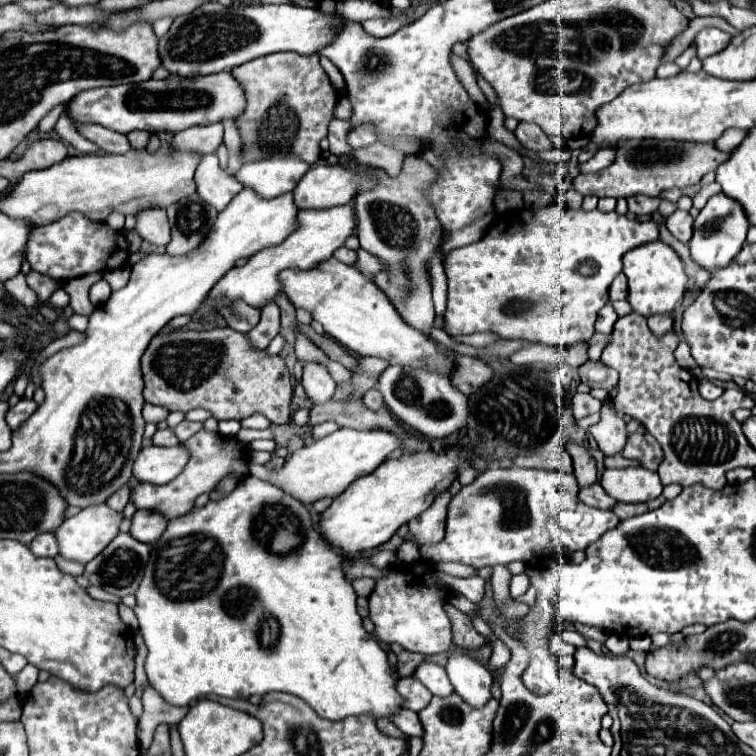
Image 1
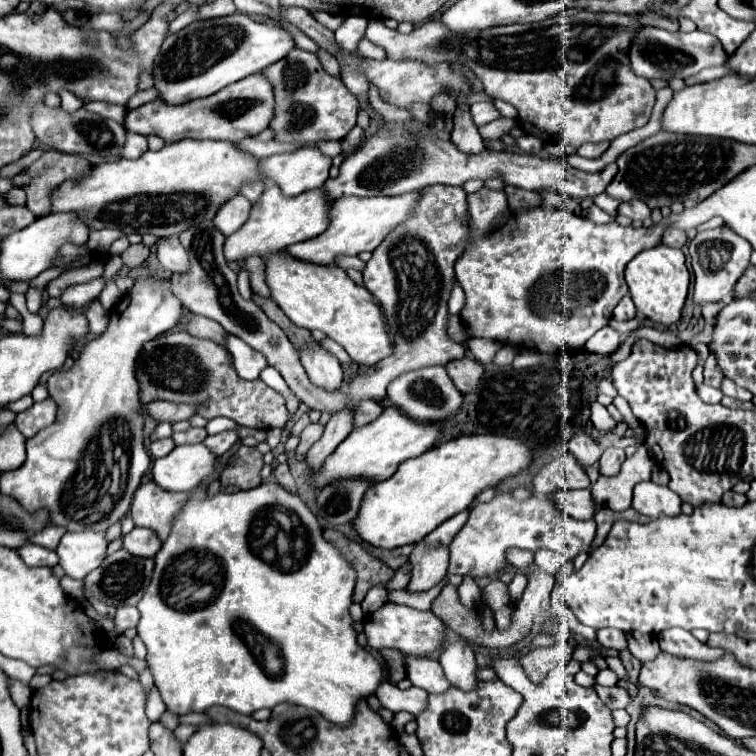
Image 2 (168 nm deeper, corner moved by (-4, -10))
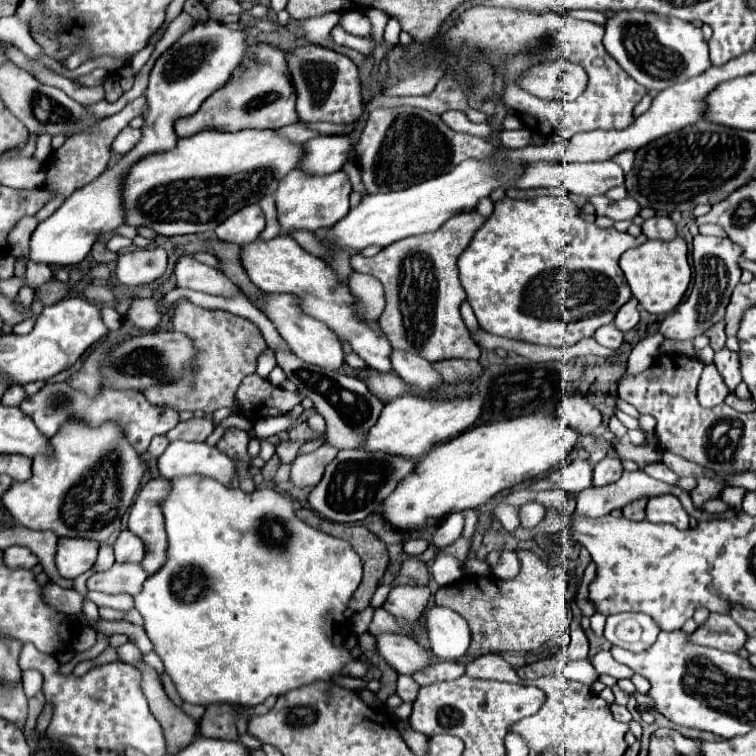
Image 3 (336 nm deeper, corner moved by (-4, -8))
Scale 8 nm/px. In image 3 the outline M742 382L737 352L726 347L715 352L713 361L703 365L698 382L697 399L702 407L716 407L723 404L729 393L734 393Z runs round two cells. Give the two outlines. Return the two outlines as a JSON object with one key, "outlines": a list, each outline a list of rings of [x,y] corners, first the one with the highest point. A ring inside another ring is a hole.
{"outlines":[[[[725,347],[719,352],[715,352],[712,362],[715,364],[720,376],[722,376],[724,383],[726,383],[729,393],[734,393],[736,386],[742,382],[737,352]]],[[[713,362],[703,365],[698,382],[697,399],[702,407],[716,407],[723,404],[729,394],[728,387]]]]}

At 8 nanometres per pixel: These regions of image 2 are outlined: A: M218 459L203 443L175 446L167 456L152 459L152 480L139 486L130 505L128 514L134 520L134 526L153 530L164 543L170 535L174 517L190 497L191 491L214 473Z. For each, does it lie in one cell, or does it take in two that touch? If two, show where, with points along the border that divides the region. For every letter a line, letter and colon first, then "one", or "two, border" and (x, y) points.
A: two, border (151, 480), (160, 487), (170, 491), (190, 492)

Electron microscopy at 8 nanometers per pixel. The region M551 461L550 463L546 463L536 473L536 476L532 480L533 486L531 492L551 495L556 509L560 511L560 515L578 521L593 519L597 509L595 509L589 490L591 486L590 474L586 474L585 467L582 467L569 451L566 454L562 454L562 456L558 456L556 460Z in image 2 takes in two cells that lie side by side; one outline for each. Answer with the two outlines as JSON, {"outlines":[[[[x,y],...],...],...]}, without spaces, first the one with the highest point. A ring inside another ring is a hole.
{"outlines":[[[[569,451],[551,461],[536,473],[532,493],[551,495],[559,490],[590,489],[590,474],[586,474],[585,467]]],[[[589,488],[559,490],[551,494],[556,509],[560,515],[570,517],[570,519],[585,521],[593,519],[597,511],[592,501]]]]}

